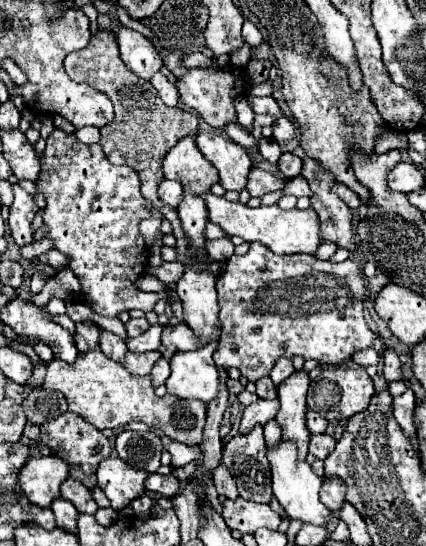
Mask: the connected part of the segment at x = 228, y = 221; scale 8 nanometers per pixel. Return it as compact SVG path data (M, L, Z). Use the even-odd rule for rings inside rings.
M206 192L200 196L208 210L208 220L218 224L226 236L240 236L246 242L260 242L266 248L270 248L274 254L314 254L320 246L320 220L312 208L308 210L282 210L278 204L274 206L258 206L250 208L240 202L228 202L226 198L214 196L212 192Z

